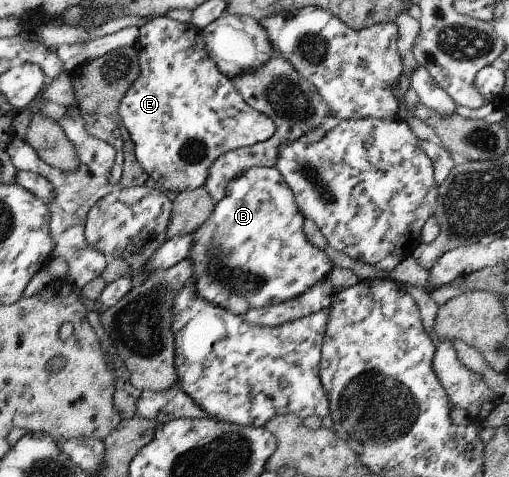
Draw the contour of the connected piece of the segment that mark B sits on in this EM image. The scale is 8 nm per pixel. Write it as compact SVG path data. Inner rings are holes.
M253 167L246 169L240 176L236 177L230 185L228 185L228 195L222 201L218 201L214 205L214 211L212 215L193 233L193 248L189 253L189 257L193 261L193 279L198 295L201 298L206 298L206 301L213 302L218 307L230 310L232 313L238 316L245 315L249 309L270 307L274 304L280 305L281 303L296 299L303 293L309 291L310 288L314 288L319 281L327 279L329 271L333 268L333 263L330 258L326 256L324 249L318 249L314 247L305 236L303 225L305 220L305 214L303 214L297 207L296 195L293 190L290 189L285 177L276 168L270 167Z

